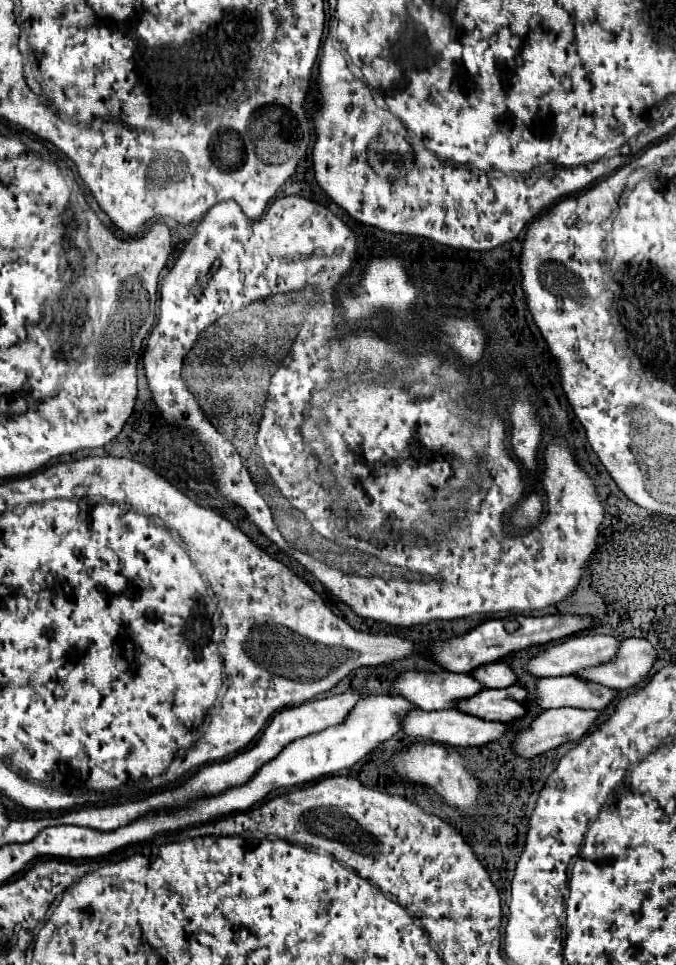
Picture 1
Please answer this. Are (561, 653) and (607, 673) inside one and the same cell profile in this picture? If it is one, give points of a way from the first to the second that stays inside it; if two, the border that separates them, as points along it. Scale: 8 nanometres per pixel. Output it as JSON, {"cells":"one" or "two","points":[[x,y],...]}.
{"cells":"two","points":[[577,675],[578,672],[582,673],[587,671],[587,669],[600,667],[602,664],[609,664],[617,660],[620,641]]}

